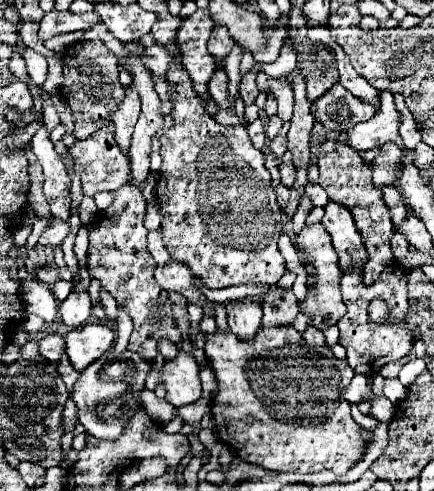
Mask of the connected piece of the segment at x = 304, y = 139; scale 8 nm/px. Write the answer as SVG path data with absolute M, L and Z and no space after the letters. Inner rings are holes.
M298 69L290 73L294 89L294 115L288 131L288 151L292 157L310 157L310 131L314 125L314 115L310 113L310 101L306 99L304 77Z

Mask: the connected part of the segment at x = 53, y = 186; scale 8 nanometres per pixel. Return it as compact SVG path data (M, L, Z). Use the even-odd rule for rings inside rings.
M46 127L38 129L30 145L44 171L44 195L50 203L52 217L66 221L70 217L70 177L66 165L54 151Z

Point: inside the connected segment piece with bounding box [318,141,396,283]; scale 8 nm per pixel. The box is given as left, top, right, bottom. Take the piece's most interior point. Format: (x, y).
(347, 178)

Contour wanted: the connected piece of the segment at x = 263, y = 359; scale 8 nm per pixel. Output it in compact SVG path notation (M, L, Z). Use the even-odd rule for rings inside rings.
M272 327L272 329L260 329L254 339L250 341L240 341L236 339L232 333L212 333L212 335L206 335L208 341L206 341L206 357L208 361L212 363L214 371L216 371L216 381L218 381L218 393L212 401L212 415L216 419L216 433L218 437L244 461L248 463L256 463L264 469L270 469L270 471L298 471L298 473L318 473L318 471L324 471L324 469L330 469L334 471L336 475L344 475L346 471L350 471L360 459L362 455L366 453L366 449L370 447L372 443L372 433L368 429L362 429L350 415L350 403L344 399L344 391L346 387L350 385L352 377L354 377L354 369L346 363L346 361L340 361L334 357L334 353L328 349L328 347L310 347L302 335L294 329L294 327ZM304 397L340 397L338 401L310 401L310 399L304 399Z

